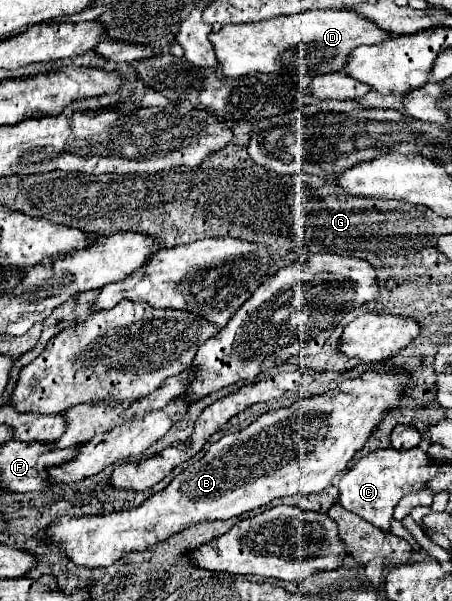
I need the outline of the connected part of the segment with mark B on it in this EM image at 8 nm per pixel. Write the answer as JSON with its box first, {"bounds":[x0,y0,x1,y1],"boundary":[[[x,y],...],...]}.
{"bounds":[47,360,411,568],"boundary":[[[389,360],[389,366],[383,372],[367,370],[355,380],[345,380],[341,388],[335,388],[331,392],[313,398],[303,398],[287,408],[269,410],[267,414],[251,422],[245,430],[227,434],[217,442],[213,442],[201,458],[193,460],[181,474],[177,474],[169,482],[165,490],[153,494],[141,506],[125,512],[107,514],[107,516],[79,516],[79,518],[63,516],[49,526],[47,534],[53,542],[59,542],[65,548],[67,556],[79,566],[89,566],[89,568],[111,566],[125,552],[151,548],[153,544],[183,530],[191,522],[227,520],[243,512],[255,510],[259,506],[265,506],[271,500],[281,496],[321,492],[331,484],[335,474],[347,468],[355,452],[363,448],[363,444],[369,440],[369,436],[381,424],[381,420],[401,404],[401,400],[405,398],[405,386],[409,382],[411,382],[411,370],[393,364]]]}

